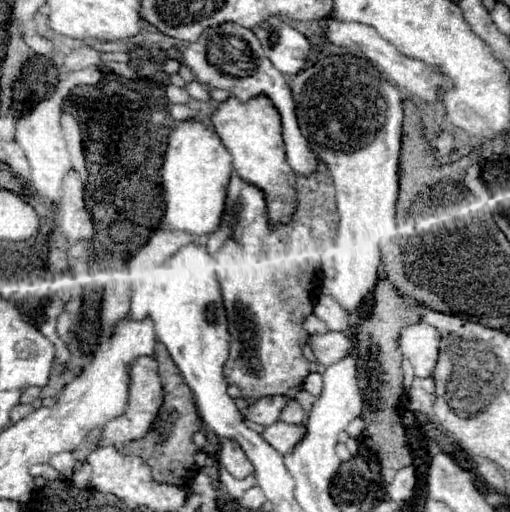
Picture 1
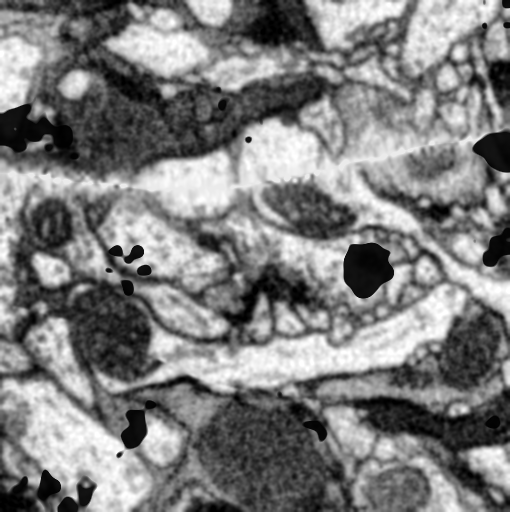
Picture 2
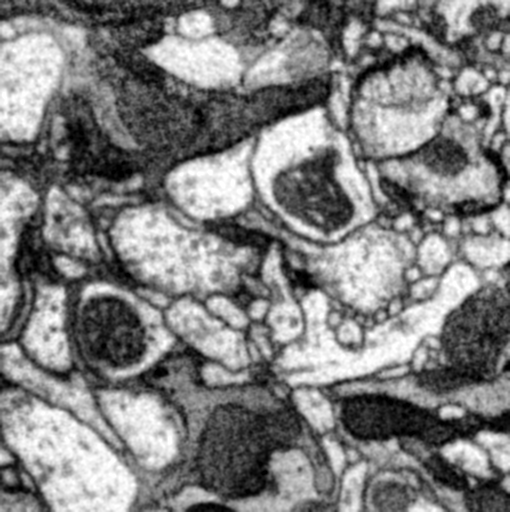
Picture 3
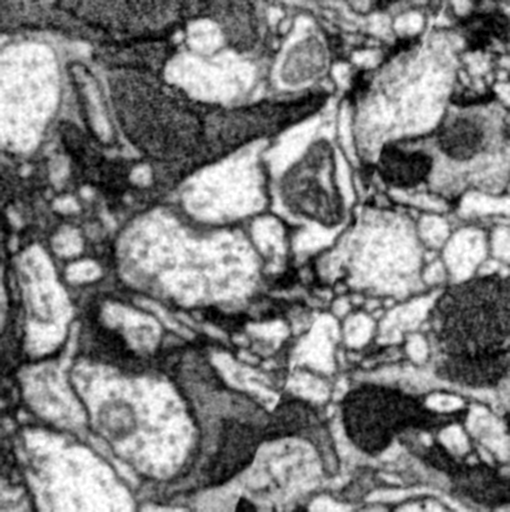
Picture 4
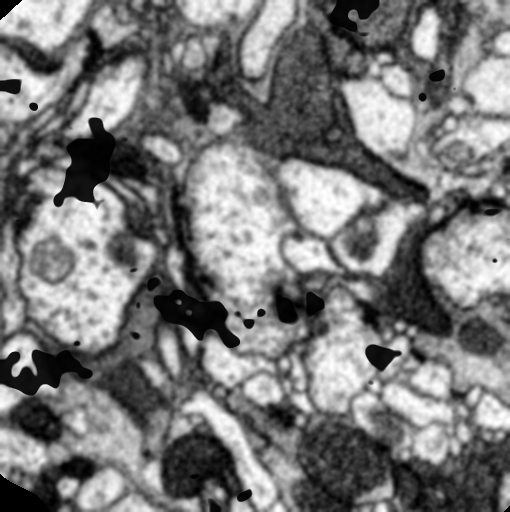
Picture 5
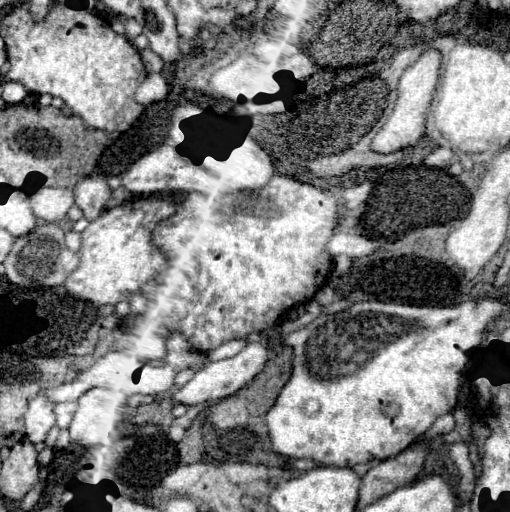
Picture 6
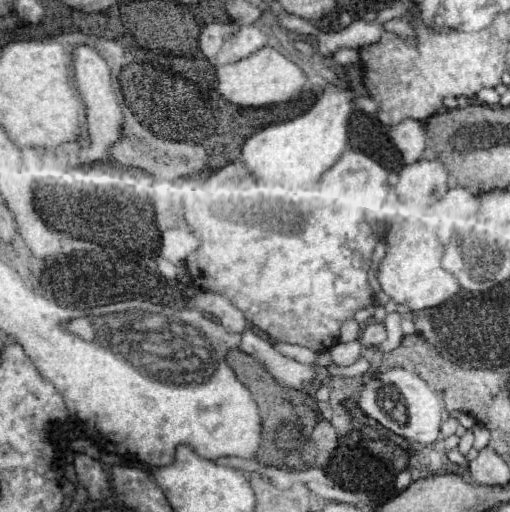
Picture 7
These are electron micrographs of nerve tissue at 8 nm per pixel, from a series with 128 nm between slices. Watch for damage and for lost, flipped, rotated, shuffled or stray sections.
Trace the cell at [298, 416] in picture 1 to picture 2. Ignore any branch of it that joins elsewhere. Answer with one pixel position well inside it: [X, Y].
[412, 294]

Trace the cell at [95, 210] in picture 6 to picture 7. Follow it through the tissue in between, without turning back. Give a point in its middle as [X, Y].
[425, 181]

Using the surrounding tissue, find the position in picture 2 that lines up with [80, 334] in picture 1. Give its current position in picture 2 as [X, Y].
[319, 87]

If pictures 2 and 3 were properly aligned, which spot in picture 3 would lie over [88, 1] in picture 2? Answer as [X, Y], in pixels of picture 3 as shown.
[103, 3]

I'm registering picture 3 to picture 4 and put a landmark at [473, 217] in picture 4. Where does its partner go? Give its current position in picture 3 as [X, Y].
[469, 227]

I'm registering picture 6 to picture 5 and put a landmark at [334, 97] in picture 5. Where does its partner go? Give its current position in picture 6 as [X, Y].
[313, 107]

